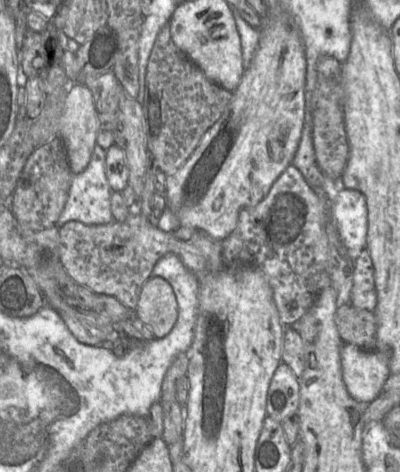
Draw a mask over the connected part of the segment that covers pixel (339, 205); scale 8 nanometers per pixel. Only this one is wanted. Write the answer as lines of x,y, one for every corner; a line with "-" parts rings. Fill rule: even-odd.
343,187
330,203
340,238
349,256
356,261
366,248
368,210
364,195
355,189

